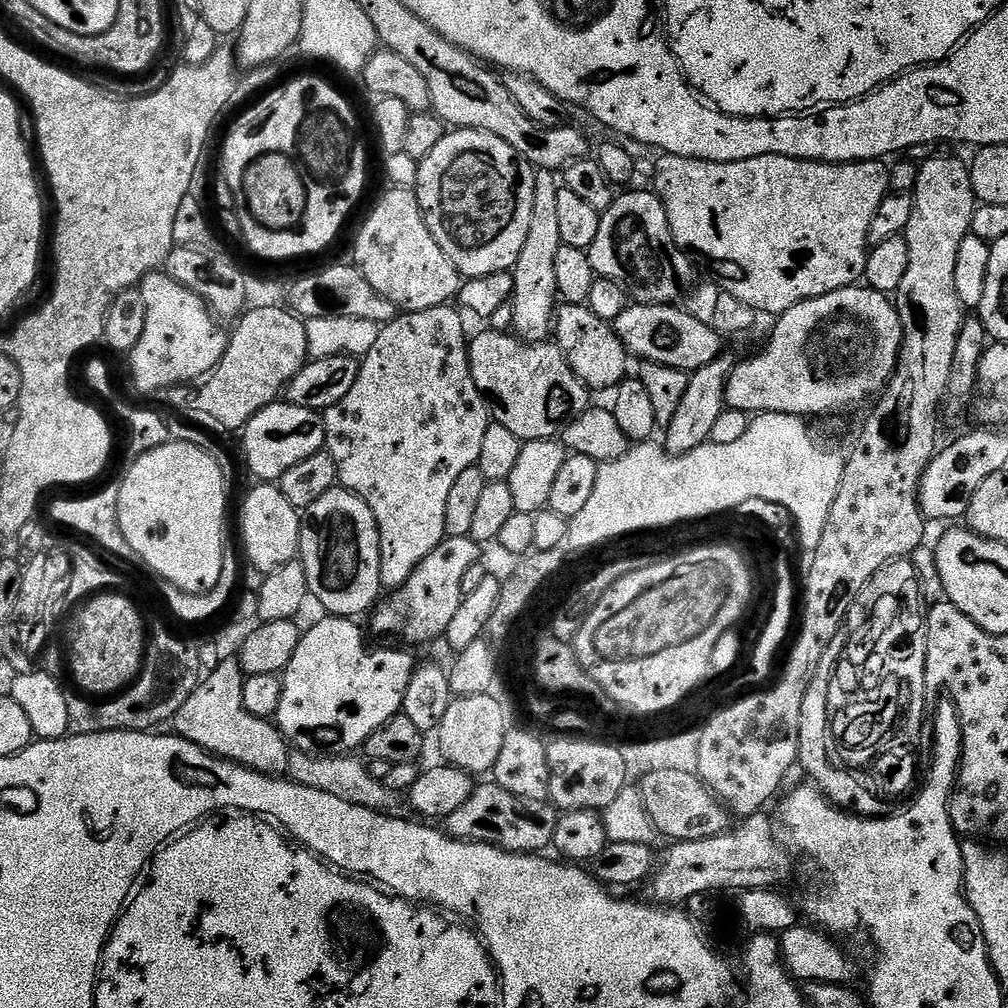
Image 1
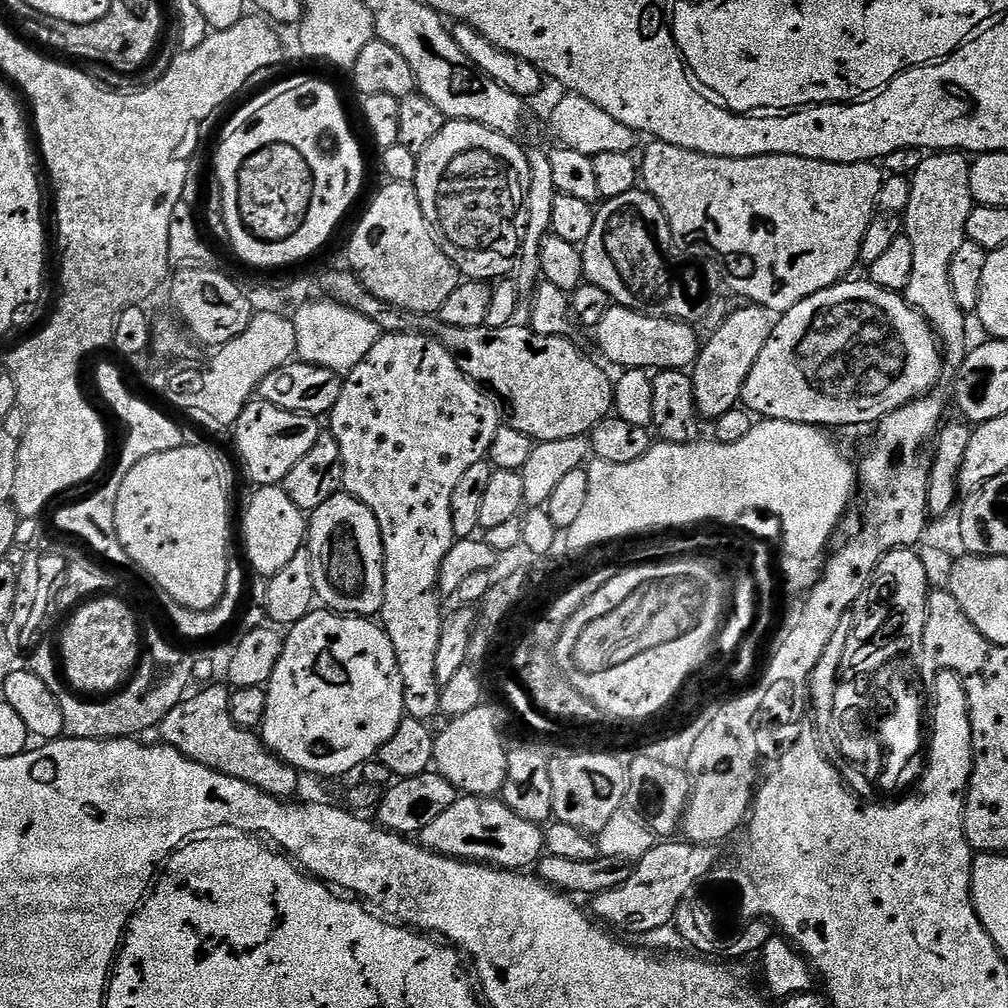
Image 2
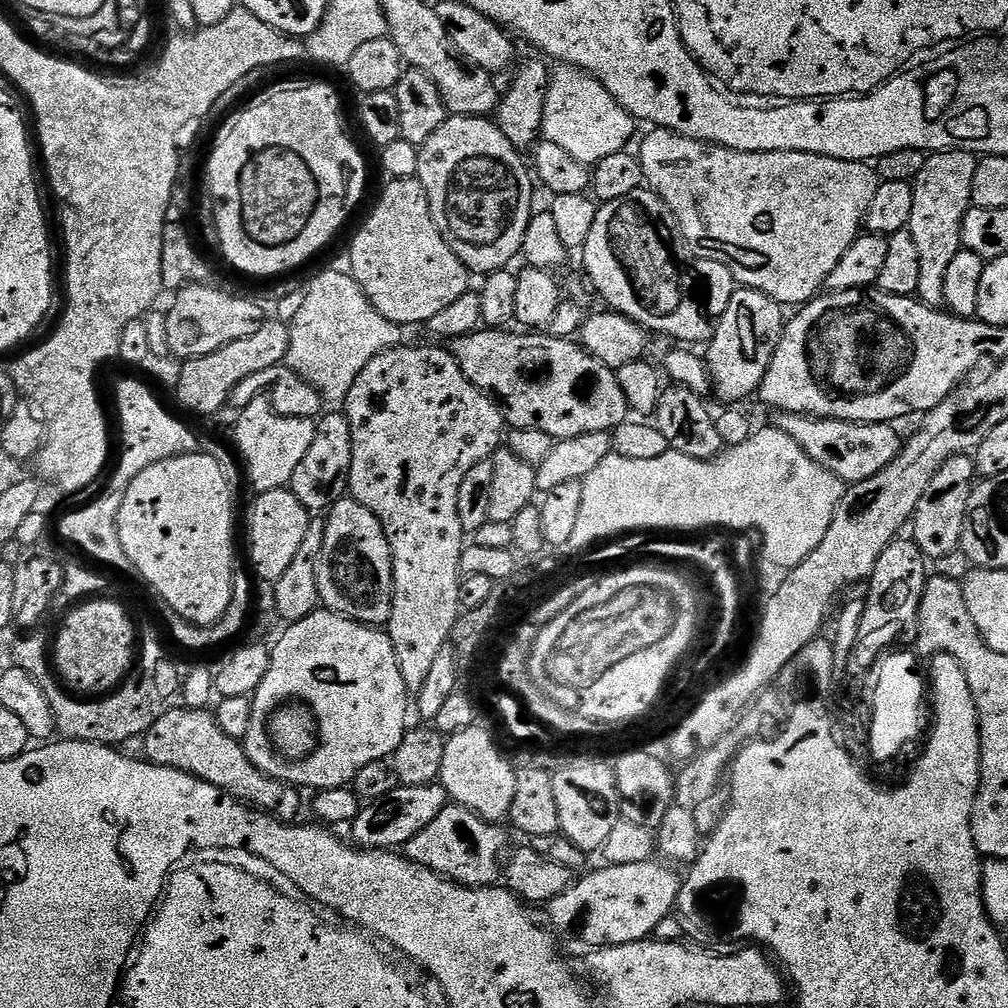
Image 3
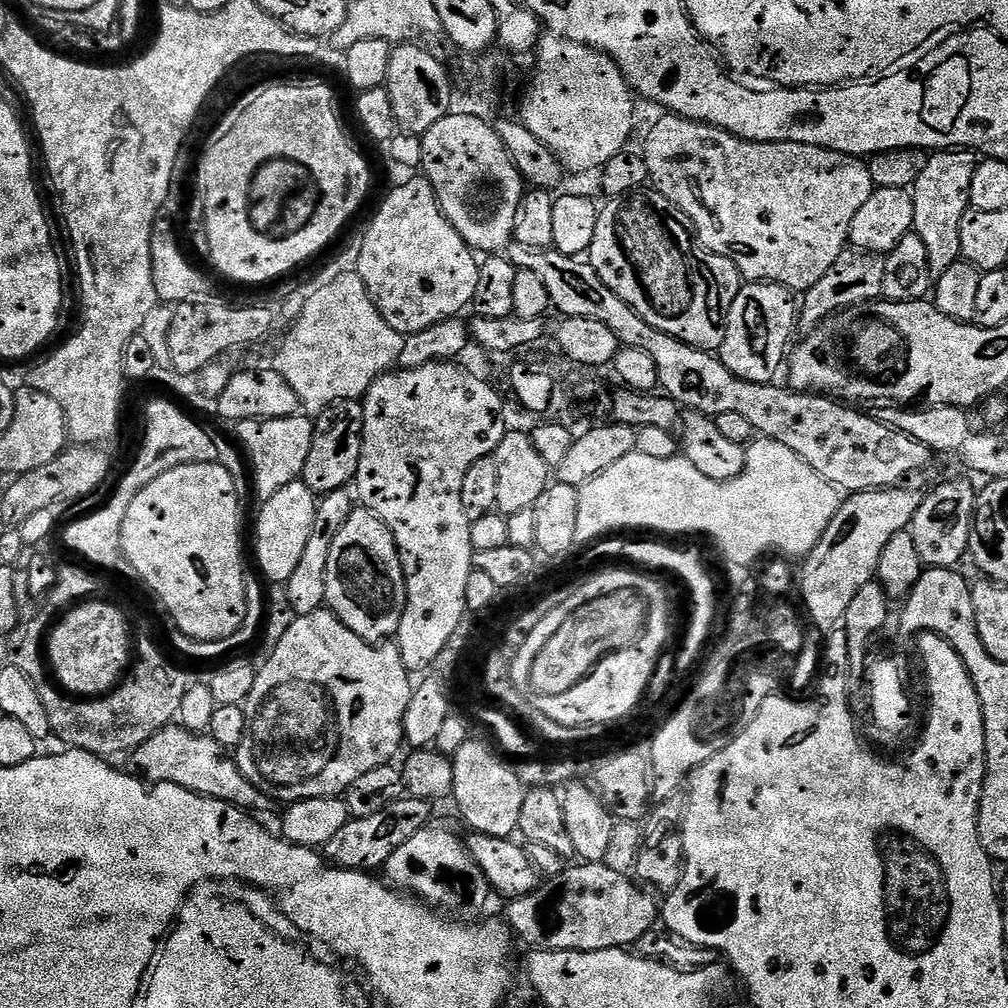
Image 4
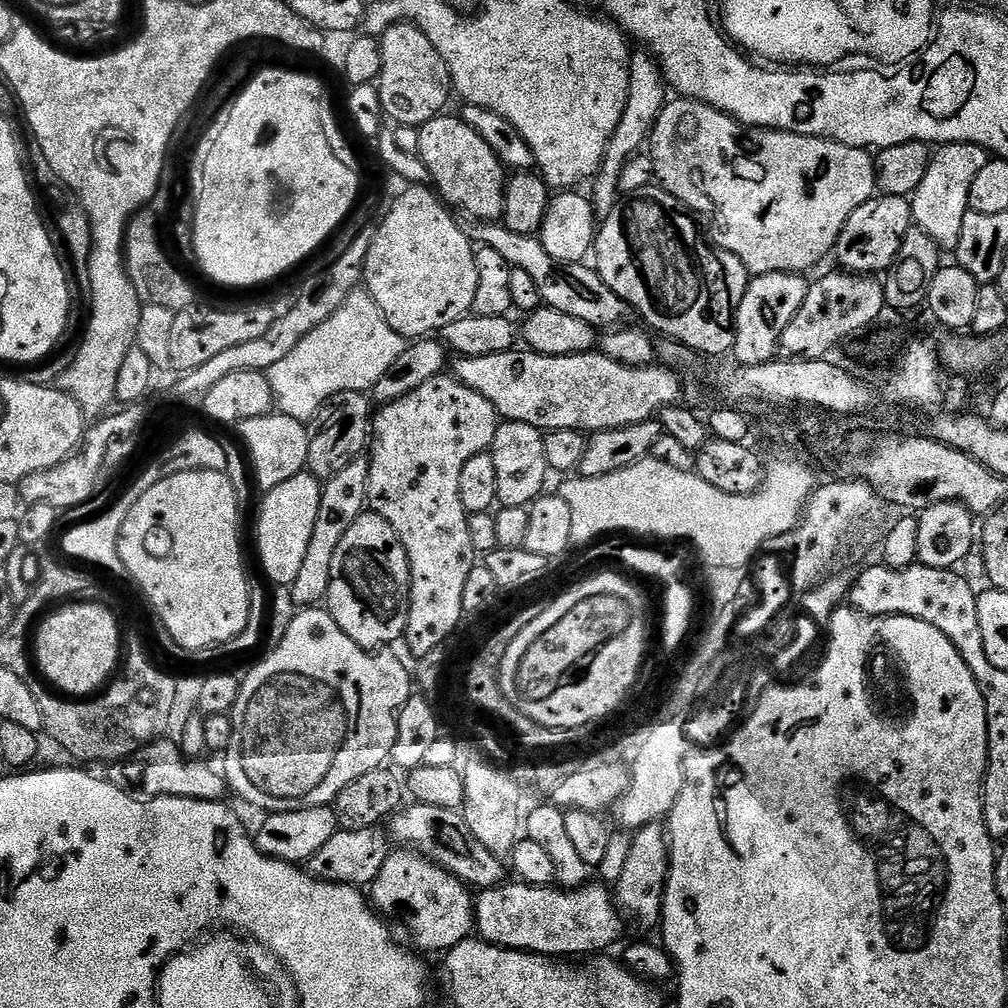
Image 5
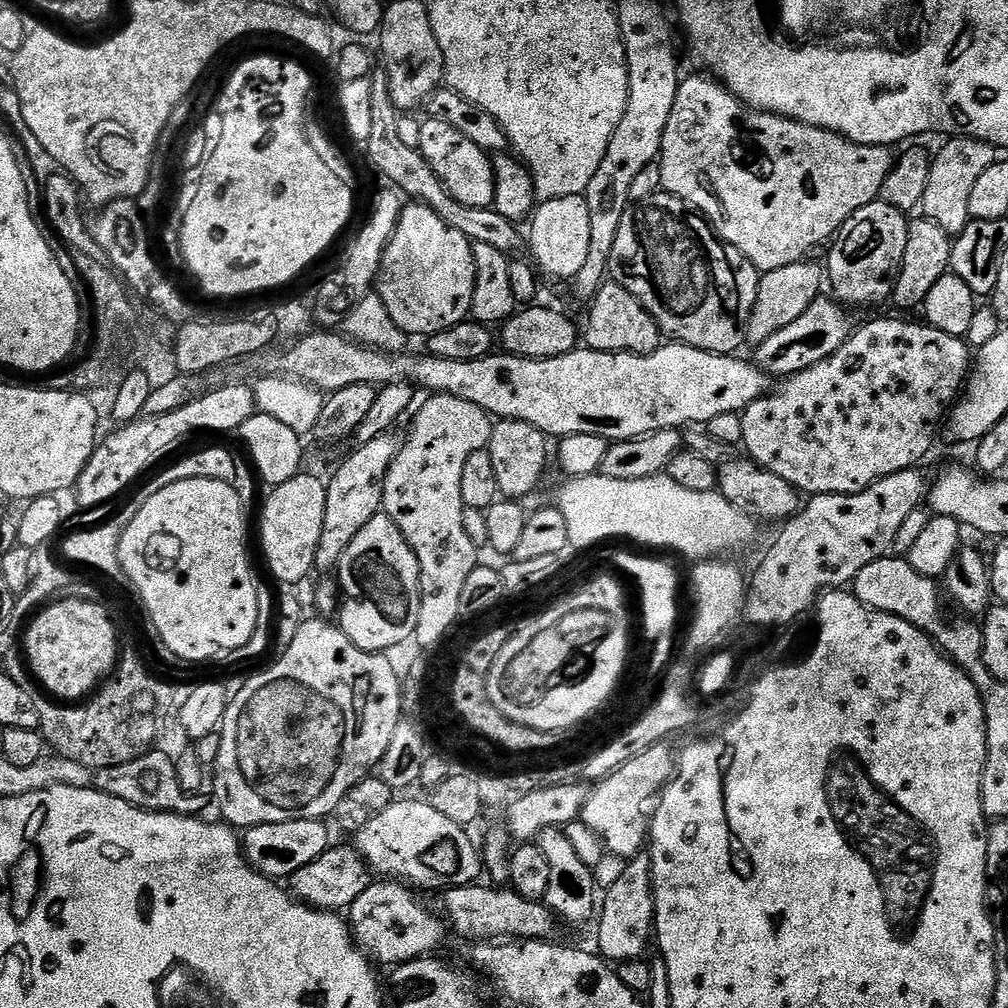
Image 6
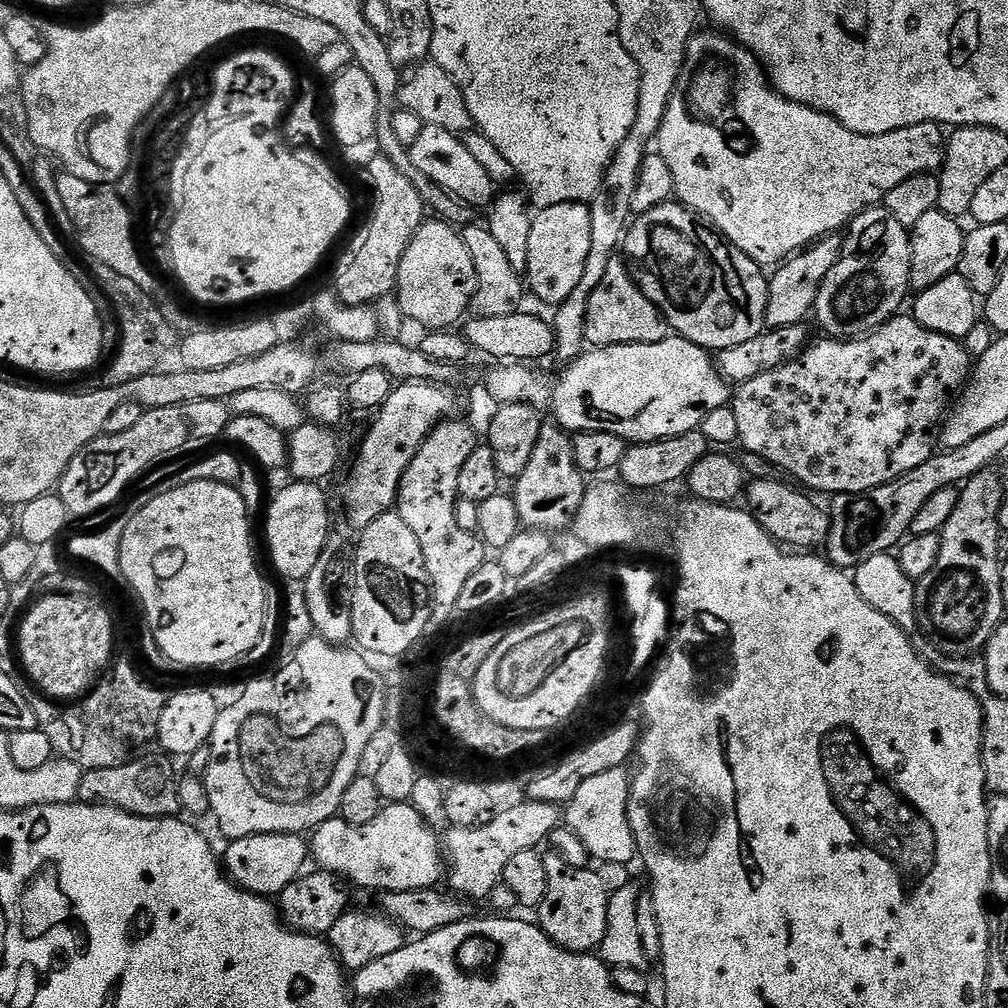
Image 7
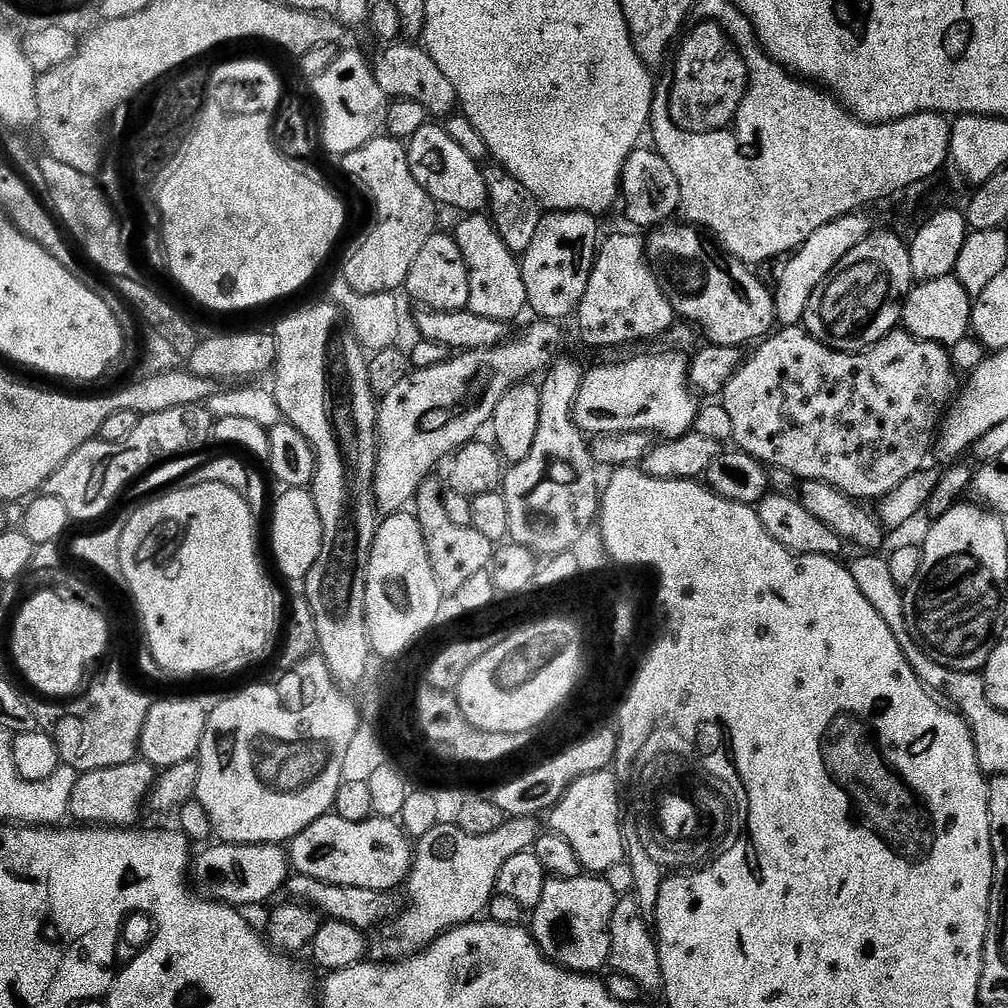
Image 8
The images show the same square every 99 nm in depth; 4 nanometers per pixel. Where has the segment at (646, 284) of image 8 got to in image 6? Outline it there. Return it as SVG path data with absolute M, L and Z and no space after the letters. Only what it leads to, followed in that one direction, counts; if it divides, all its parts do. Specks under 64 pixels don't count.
M606 282L596 292L589 308L592 309L588 312L588 325L582 328L582 340L596 352L633 352L645 356L662 347L660 327L644 309L642 302L638 302L638 298L634 298L634 294L621 284Z

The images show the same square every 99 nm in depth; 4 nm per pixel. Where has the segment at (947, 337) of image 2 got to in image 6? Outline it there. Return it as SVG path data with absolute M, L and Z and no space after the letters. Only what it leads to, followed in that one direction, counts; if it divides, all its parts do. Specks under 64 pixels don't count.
M968 136L959 138L948 138L943 141L945 144L940 149L935 150L931 157L932 169L930 170L929 181L927 183L924 201L922 203L922 216L925 220L932 220L942 230L946 230L949 236L955 238L959 236L970 219L970 193L974 191L974 186L978 183L978 178L982 175L982 170L986 170L990 165L997 163L998 152L991 144L984 140L971 140Z

